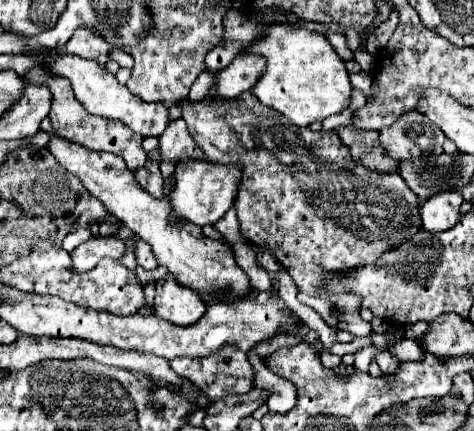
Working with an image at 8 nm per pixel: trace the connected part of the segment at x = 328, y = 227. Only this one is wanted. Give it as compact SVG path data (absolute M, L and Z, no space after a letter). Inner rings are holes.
M250 91L242 93L240 97L236 97L234 101L210 101L210 99L204 99L204 101L198 101L198 103L188 103L188 101L182 101L180 103L182 107L182 119L188 123L188 129L190 133L194 135L194 139L198 141L198 145L202 147L202 151L206 153L206 157L210 161L218 161L218 163L242 163L244 165L244 179L242 179L242 187L240 187L240 193L236 197L236 203L234 203L234 209L238 213L238 219L240 219L240 231L242 235L256 247L264 247L268 251L272 251L276 255L276 261L284 265L284 269L292 275L298 291L306 293L306 295L312 295L312 297L318 297L320 291L324 289L326 285L326 277L330 273L348 273L348 271L354 271L356 267L362 267L362 265L370 265L374 263L376 259L382 257L382 253L398 247L400 243L408 241L414 237L414 233L418 233L422 229L422 219L420 219L420 213L418 213L418 197L410 191L410 187L404 183L404 179L400 175L390 175L390 173L378 173L378 171L370 171L368 167L364 167L362 163L354 163L354 159L350 157L350 151L348 147L340 141L338 133L332 129L332 131L326 131L326 129L320 129L320 131L312 131L310 127L296 127L294 123L290 123L282 113L258 103L258 99L254 99L254 95L250 95Z

